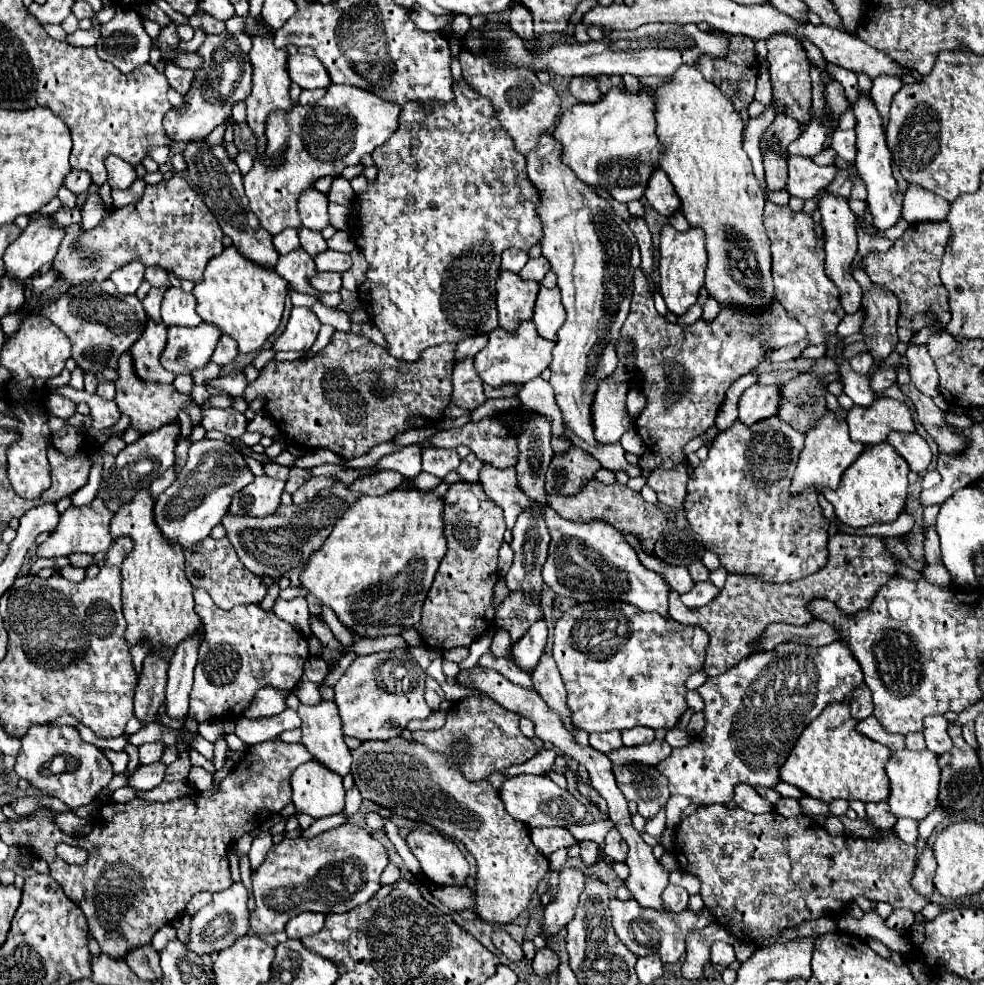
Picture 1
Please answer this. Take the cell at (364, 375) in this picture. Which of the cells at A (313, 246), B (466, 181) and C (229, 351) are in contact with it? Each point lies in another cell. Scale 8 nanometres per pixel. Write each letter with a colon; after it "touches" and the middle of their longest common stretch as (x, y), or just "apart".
A: apart
B: touches (419, 354)
C: apart

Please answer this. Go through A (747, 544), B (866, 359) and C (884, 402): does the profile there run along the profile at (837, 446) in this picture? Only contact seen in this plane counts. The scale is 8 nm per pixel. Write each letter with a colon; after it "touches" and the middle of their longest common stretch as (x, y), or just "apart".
A: touches (795, 470)
B: apart
C: touches (851, 437)

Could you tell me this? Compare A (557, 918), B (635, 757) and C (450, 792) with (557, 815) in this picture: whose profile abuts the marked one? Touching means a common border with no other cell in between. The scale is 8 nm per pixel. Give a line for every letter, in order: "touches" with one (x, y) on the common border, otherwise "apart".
A: apart
B: apart
C: touches (509, 813)

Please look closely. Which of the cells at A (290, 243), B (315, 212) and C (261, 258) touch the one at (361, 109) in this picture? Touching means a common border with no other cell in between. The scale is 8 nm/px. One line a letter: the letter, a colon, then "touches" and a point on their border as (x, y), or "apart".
A: touches (284, 229)
B: touches (298, 203)
C: touches (251, 209)

